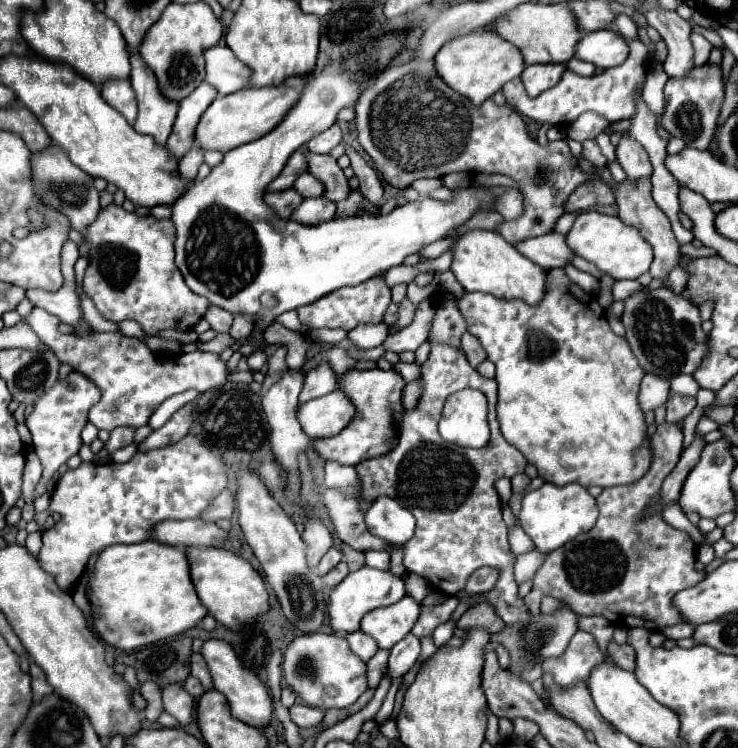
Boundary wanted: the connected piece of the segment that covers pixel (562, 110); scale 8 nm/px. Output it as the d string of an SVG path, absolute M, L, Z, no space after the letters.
M640 40L628 42L628 44L630 44L630 56L626 58L624 64L608 68L602 74L594 74L590 78L582 78L582 76L574 74L572 70L566 70L554 88L542 92L536 98L530 98L526 94L520 78L514 78L502 88L506 104L512 106L518 114L522 114L534 122L547 123L552 126L570 126L584 110L594 110L610 122L632 118L632 114L634 114L634 90L638 84L646 82L648 50Z

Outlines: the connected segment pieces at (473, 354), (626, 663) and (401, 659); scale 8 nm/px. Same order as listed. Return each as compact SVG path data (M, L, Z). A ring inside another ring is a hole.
M468 332L462 336L462 350L464 350L464 354L466 354L472 368L476 368L482 360L486 360L486 352L484 352L482 344Z
M614 640L608 644L608 656L624 670L634 670L634 650L628 644L616 644Z
M408 634L402 638L392 650L390 650L390 662L388 662L388 674L392 678L398 678L406 674L420 656L420 640L414 634Z

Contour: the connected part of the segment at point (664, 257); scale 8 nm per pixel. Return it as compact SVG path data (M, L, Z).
M648 178L642 180L626 180L622 184L612 186L612 190L616 192L616 204L618 204L618 216L624 216L624 222L630 226L636 226L640 230L640 234L644 236L644 240L654 248L654 262L650 266L650 274L652 278L662 280L664 288L670 288L668 282L668 272L680 266L682 254L680 254L680 244L674 238L674 232L670 228L670 220L666 218L666 214L656 206L656 202L652 200L652 184Z

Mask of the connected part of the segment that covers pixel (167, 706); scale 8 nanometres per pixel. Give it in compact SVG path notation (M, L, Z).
M178 684L164 686L162 700L164 700L164 710L168 714L172 714L182 726L188 726L192 722L194 698L182 686L178 686Z

